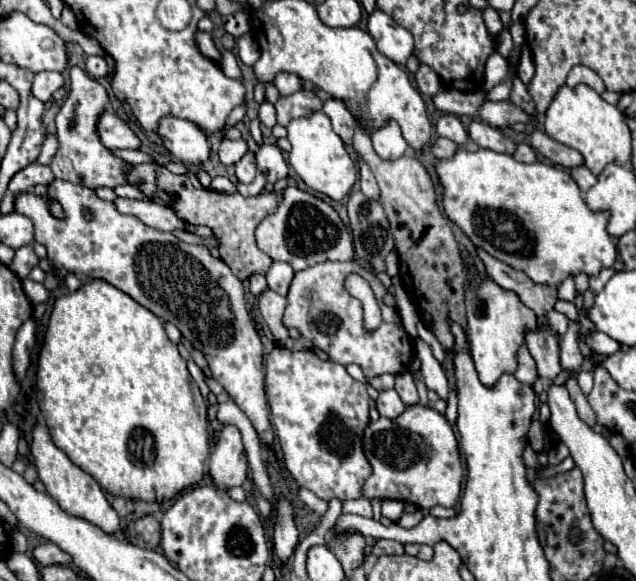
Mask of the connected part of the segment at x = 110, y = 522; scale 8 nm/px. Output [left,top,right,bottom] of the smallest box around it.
[31,426,119,534]

